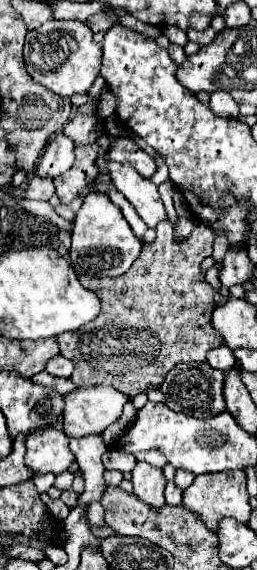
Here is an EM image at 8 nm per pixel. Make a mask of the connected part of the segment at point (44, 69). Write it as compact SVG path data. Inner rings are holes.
M49 20L41 28L27 32L23 54L27 72L35 82L47 86L57 96L71 96L75 92L87 92L99 76L103 48L93 40L93 32L87 22Z

